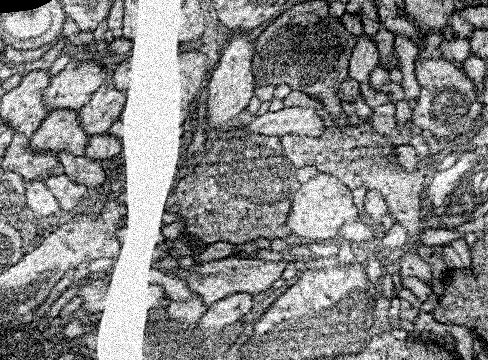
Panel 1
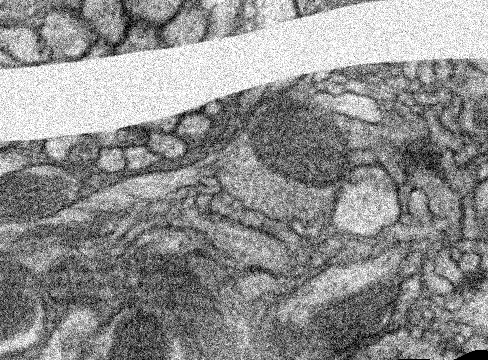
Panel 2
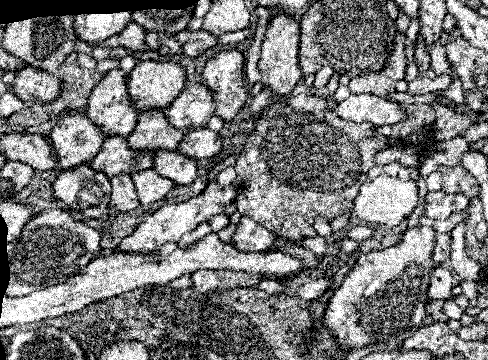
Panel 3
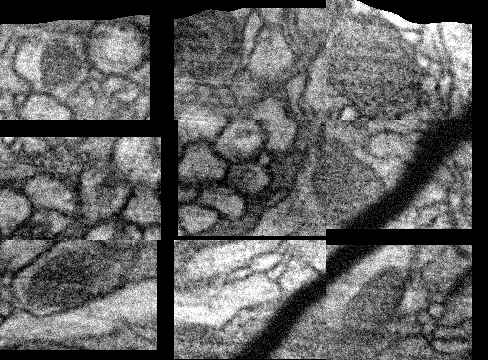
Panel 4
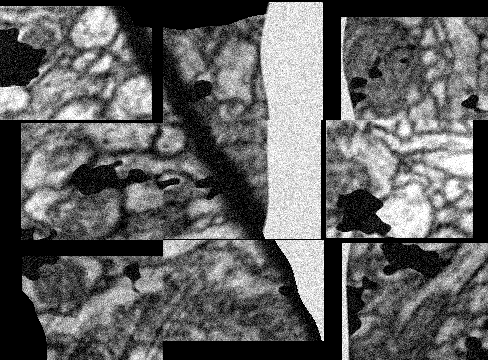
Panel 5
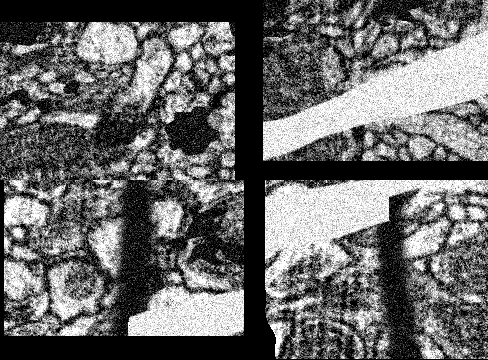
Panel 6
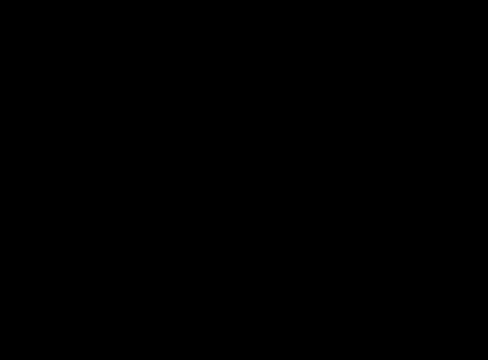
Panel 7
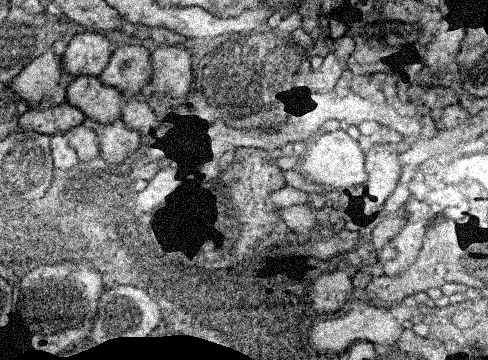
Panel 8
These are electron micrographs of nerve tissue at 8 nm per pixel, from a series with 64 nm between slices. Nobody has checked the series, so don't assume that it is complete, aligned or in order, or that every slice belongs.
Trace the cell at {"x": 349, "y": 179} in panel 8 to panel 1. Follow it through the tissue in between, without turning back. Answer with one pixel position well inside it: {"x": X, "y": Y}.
{"x": 319, "y": 210}

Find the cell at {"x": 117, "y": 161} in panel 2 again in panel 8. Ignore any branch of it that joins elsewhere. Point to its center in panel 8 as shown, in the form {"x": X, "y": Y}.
{"x": 64, "y": 158}

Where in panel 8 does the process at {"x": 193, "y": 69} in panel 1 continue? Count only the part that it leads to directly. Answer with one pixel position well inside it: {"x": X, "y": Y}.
{"x": 172, "y": 67}

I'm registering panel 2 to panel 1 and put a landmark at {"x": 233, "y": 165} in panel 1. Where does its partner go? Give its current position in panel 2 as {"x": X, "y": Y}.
{"x": 279, "y": 137}

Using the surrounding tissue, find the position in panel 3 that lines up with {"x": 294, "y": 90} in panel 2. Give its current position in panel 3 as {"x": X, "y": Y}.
{"x": 297, "y": 100}

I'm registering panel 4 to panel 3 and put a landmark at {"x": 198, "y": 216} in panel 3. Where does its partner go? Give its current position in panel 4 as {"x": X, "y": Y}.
{"x": 245, "y": 254}

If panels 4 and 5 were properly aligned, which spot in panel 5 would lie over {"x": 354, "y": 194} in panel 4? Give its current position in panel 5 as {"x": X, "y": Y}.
{"x": 333, "y": 187}

